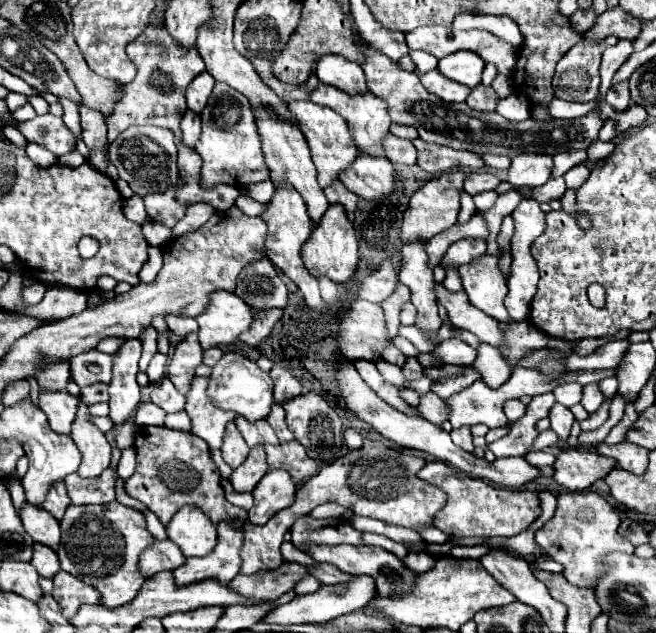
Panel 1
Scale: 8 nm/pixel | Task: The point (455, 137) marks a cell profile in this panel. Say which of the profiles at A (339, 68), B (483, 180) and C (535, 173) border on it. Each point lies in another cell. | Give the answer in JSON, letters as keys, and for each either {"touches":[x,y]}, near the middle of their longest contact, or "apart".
{"A":{"touches":[365,76]},"B":"apart","C":{"touches":[532,153]}}

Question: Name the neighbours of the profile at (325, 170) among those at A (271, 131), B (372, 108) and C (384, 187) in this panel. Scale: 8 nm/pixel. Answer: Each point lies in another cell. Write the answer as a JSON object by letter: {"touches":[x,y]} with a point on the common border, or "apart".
{"A":{"touches":[310,155]},"B":{"touches":[342,118]},"C":{"touches":[349,165]}}

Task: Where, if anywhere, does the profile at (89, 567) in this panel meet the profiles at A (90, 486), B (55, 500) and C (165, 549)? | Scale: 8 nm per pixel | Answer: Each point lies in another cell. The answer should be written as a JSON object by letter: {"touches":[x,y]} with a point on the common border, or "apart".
{"A":{"touches":[92,504]},"B":{"touches":[65,512]},"C":{"touches":[138,560]}}

